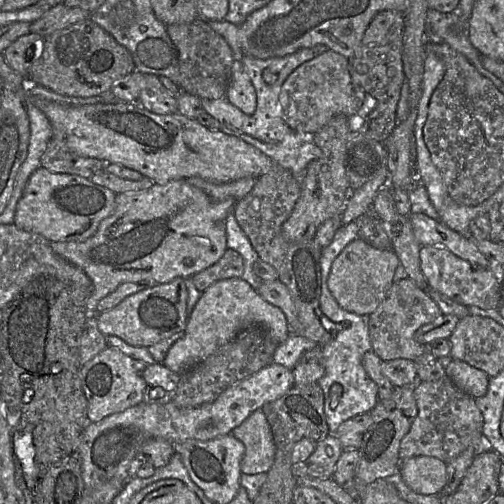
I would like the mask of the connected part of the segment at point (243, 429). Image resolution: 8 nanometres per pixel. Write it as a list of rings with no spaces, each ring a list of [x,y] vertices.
[[[262,408],[254,411],[232,434],[245,446],[241,472],[247,475],[267,473],[274,463],[276,446]]]

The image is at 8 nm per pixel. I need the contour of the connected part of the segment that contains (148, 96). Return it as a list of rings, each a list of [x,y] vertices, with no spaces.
[[[144,74],[138,103],[155,114],[177,113],[177,96],[168,91],[153,74]]]

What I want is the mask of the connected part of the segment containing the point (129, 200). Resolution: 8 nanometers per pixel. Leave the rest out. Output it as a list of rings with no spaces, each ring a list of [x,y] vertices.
[[[184,179],[154,183],[146,190],[116,194],[114,211],[100,222],[95,234],[88,239],[50,244],[57,255],[80,268],[92,281],[92,292],[86,303],[89,317],[96,314],[99,301],[122,283],[154,281],[165,284],[177,277],[192,277],[216,263],[228,248],[226,219],[236,202],[233,198],[214,201]]]

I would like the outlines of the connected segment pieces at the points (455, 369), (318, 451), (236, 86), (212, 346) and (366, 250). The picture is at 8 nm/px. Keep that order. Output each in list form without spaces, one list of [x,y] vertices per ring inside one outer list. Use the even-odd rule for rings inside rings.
[[[452,359],[445,367],[445,375],[463,392],[473,398],[486,394],[489,376],[481,369],[469,365],[465,361]]]
[[[329,434],[317,442],[309,458],[295,466],[296,478],[310,476],[318,479],[329,479],[335,471],[336,463],[344,449],[335,435]]]
[[[240,60],[233,61],[226,97],[243,113],[254,114],[257,106],[256,91]]]
[[[241,277],[216,281],[202,293],[188,317],[183,338],[172,345],[163,363],[173,372],[182,374],[251,327],[261,328],[277,345],[283,343],[290,334],[283,311],[262,298],[247,281]]]
[[[357,238],[332,262],[327,281],[328,288],[343,309],[359,315],[370,315],[393,284],[393,276],[399,264],[399,259],[392,249],[377,249],[363,239]]]

